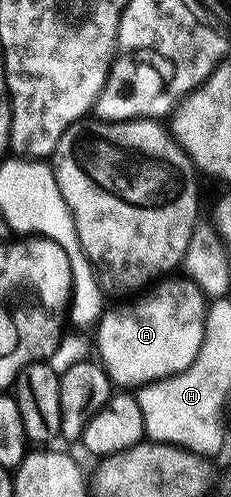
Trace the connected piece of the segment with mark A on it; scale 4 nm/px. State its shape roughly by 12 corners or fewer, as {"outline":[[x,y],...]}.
{"outline":[[161,279],[95,325],[113,385],[136,390],[186,370],[206,297]]}

